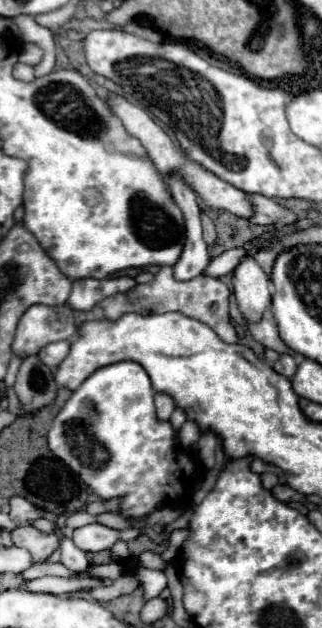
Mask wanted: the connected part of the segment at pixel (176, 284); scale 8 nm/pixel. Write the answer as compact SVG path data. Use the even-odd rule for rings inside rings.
M161 267L151 283L137 285L125 293L115 293L111 297L101 299L89 311L89 319L117 321L125 313L151 315L151 313L167 313L167 311L179 311L187 317L193 317L193 319L209 325L219 335L221 341L237 343L237 333L235 333L231 319L229 319L229 289L227 289L227 285L221 279L215 279L211 275L199 275L191 281L177 281L173 277L171 267Z

